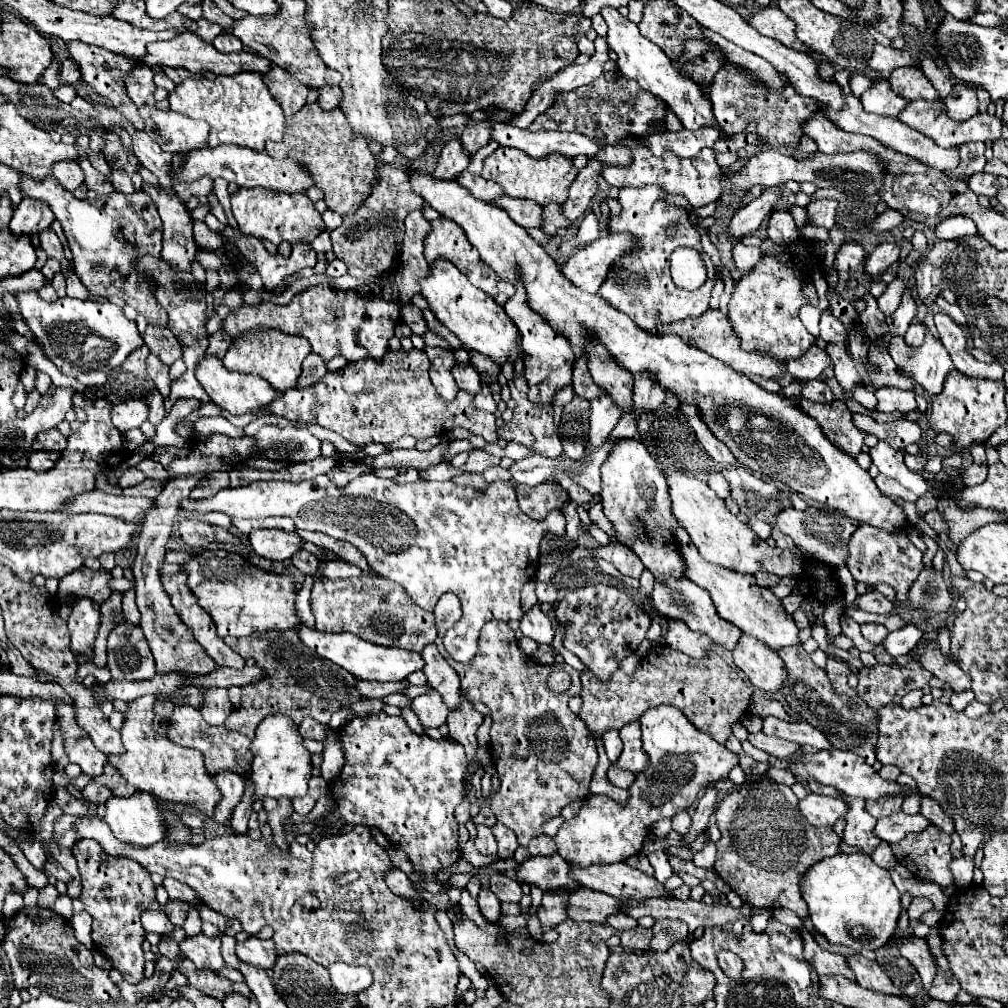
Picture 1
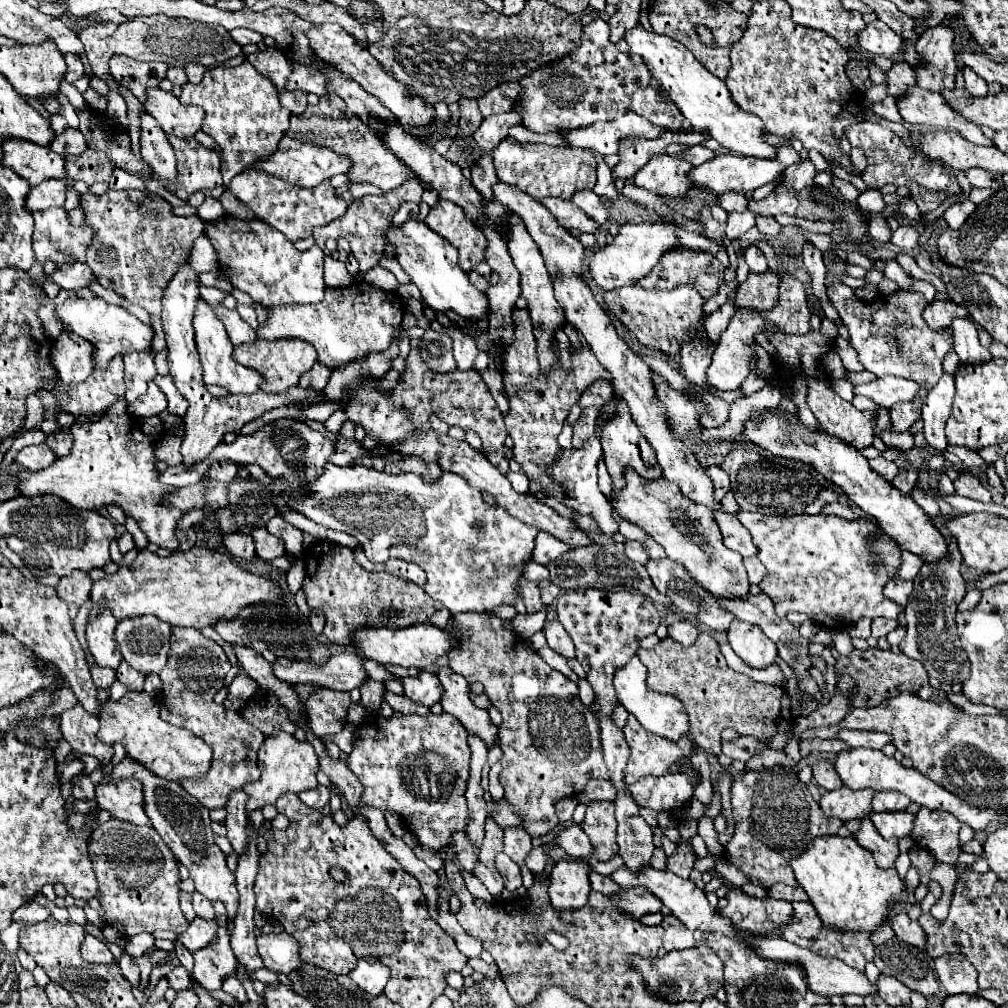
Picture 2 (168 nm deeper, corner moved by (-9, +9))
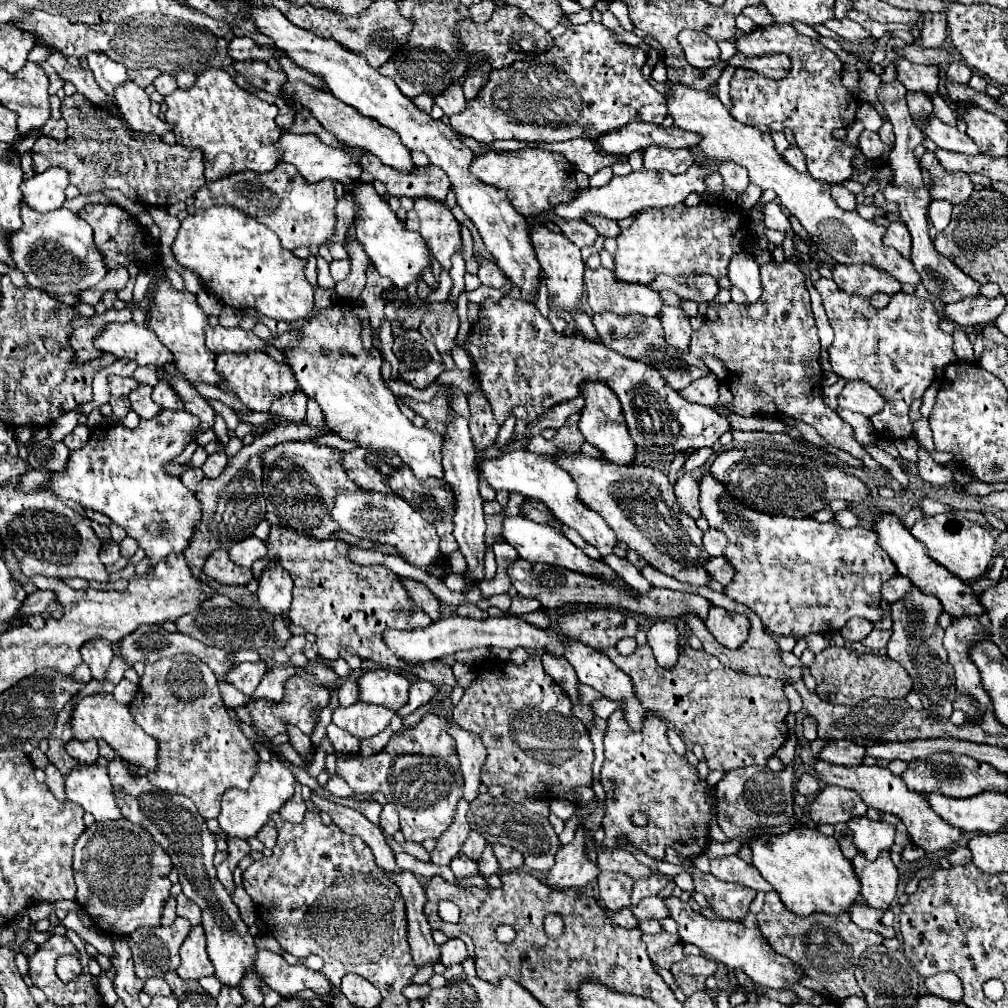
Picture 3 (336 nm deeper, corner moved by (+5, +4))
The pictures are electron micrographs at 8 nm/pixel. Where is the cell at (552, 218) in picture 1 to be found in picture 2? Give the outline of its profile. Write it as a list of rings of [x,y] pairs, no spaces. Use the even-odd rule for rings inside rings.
[[[582,190],[582,192],[576,192],[572,196],[572,202],[576,206],[580,206],[590,218],[594,218],[598,224],[606,224],[610,220],[610,212],[606,208],[606,204],[594,194],[594,192],[588,192],[588,190]]]

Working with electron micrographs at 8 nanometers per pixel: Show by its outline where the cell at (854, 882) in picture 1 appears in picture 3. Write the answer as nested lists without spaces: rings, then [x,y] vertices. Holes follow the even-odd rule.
[[[794,827],[788,833],[766,839],[752,839],[752,863],[762,877],[778,891],[786,909],[800,917],[812,913],[824,913],[838,917],[847,912],[857,896],[861,885],[850,861],[842,855],[834,837],[826,837],[818,829]]]

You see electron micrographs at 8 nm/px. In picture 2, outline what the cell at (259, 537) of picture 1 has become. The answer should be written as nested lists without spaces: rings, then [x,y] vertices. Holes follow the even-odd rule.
[[[256,528],[252,532],[254,536],[254,546],[256,546],[256,556],[262,560],[274,560],[284,554],[284,544],[276,536],[272,536],[266,528]]]

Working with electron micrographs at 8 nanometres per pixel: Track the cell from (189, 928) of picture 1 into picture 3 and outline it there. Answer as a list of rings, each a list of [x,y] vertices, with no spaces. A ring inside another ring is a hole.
[[[180,893],[180,895],[176,897],[176,901],[178,901],[176,913],[178,913],[180,917],[186,917],[194,927],[200,925],[200,907],[198,907],[196,903],[192,903],[184,893]]]

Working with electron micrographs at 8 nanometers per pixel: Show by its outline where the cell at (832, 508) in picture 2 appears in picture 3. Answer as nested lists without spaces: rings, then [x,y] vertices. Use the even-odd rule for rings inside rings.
[[[844,509],[844,511],[838,511],[834,515],[834,523],[838,523],[840,527],[856,527],[858,525],[858,517],[852,511]]]

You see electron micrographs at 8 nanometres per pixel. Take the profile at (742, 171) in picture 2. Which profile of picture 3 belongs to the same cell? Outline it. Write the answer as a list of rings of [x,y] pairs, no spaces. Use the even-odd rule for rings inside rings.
[[[694,163],[686,173],[682,175],[672,175],[672,173],[652,173],[646,169],[640,171],[632,171],[630,175],[624,177],[612,177],[608,185],[600,187],[600,189],[580,189],[580,193],[576,193],[576,197],[568,203],[568,205],[558,205],[558,209],[554,209],[552,213],[564,217],[564,219],[580,219],[586,211],[598,213],[602,217],[608,219],[624,219],[630,215],[636,215],[642,209],[662,209],[662,207],[672,207],[682,203],[690,193],[698,193],[704,195],[706,193],[706,179],[708,179],[710,171],[704,169],[702,165]]]

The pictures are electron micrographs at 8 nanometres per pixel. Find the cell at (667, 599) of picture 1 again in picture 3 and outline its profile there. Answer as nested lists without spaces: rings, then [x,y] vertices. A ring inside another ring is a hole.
[[[610,553],[606,559],[604,559],[634,591],[638,591],[638,593],[648,593],[654,585],[648,581],[648,579],[644,579],[644,575],[640,573],[640,569],[636,569],[632,563],[628,563],[624,557],[618,557],[618,555],[614,555],[614,553]]]

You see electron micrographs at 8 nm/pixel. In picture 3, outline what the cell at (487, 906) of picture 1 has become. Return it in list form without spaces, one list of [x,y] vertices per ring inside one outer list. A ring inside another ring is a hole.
[[[464,855],[456,857],[456,859],[452,861],[450,869],[452,869],[452,873],[454,873],[456,879],[466,879],[466,877],[478,875],[478,865],[476,865],[476,861],[472,861],[472,859],[464,857]]]

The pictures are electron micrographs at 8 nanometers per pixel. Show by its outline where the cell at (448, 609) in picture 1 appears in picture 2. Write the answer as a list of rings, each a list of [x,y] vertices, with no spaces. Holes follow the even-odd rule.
[[[466,612],[456,614],[452,632],[460,634],[460,648],[448,652],[450,668],[464,676],[470,684],[472,680],[480,680],[484,684],[484,694],[490,702],[500,710],[502,724],[500,724],[500,748],[502,748],[502,772],[500,784],[506,792],[506,800],[516,808],[518,814],[524,816],[524,830],[530,836],[544,836],[556,824],[558,818],[554,814],[554,804],[564,796],[574,796],[584,790],[590,780],[604,778],[608,780],[610,772],[606,772],[606,764],[602,760],[602,746],[600,746],[600,732],[598,720],[588,706],[584,706],[578,698],[578,684],[568,680],[558,670],[550,668],[538,652],[534,652],[526,642],[510,628],[504,626],[500,618],[494,614],[480,614],[480,612]]]

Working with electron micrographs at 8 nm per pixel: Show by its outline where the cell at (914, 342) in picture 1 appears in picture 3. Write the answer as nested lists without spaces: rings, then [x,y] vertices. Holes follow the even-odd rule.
[[[1004,295],[996,299],[972,297],[968,301],[958,301],[952,305],[944,305],[942,317],[950,319],[958,327],[970,327],[970,325],[982,325],[982,323],[994,323],[996,317],[1004,311],[1006,299]]]

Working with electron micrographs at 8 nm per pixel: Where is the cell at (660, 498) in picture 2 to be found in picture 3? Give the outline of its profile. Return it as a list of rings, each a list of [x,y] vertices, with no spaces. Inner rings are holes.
[[[582,453],[572,457],[556,455],[556,461],[560,461],[560,467],[564,467],[578,483],[580,501],[600,513],[628,549],[640,553],[654,569],[678,579],[680,583],[700,587],[712,581],[706,571],[710,557],[702,547],[702,531],[696,521],[680,509],[674,489],[662,471],[642,465],[622,467]]]

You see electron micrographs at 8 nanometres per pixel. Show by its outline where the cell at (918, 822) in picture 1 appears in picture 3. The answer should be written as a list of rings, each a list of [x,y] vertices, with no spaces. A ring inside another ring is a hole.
[[[856,817],[848,821],[854,835],[854,845],[868,859],[876,859],[880,849],[890,849],[894,843],[894,825],[886,821],[870,821],[866,817]]]

